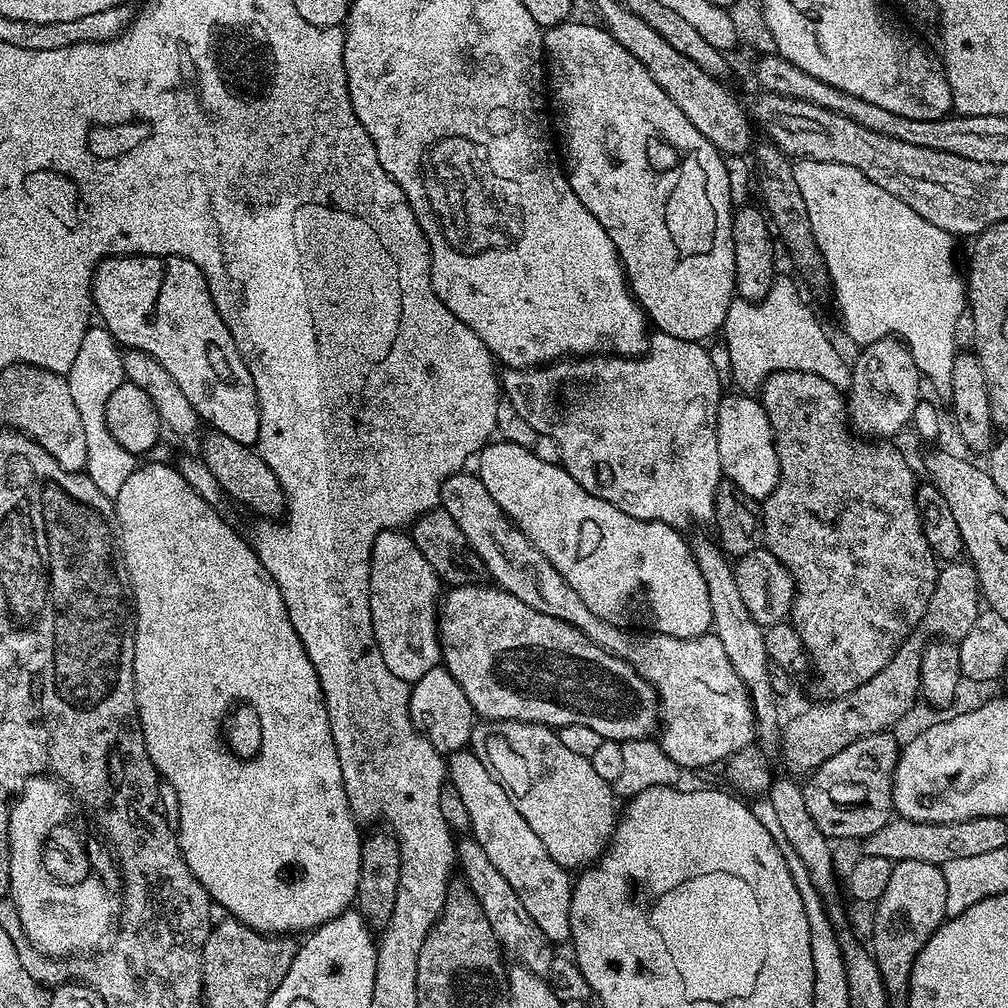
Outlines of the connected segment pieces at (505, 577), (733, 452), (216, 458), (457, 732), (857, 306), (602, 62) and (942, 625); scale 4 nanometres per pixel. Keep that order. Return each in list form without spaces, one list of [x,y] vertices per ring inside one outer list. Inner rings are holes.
[[[461,470],[446,478],[446,482],[440,485],[439,507],[444,508],[446,514],[454,518],[454,522],[458,522],[458,530],[462,530],[468,547],[474,554],[478,554],[478,558],[482,558],[485,573],[496,579],[493,580],[495,587],[514,594],[514,598],[518,598],[518,602],[526,602],[530,610],[550,614],[550,618],[558,618],[574,626],[582,634],[586,634],[590,642],[622,658],[627,664],[634,666],[640,677],[652,683],[660,698],[662,709],[662,727],[658,732],[658,743],[662,751],[681,770],[698,767],[700,760],[709,760],[712,764],[718,763],[719,760],[720,763],[727,761],[728,757],[753,743],[756,736],[756,713],[752,710],[752,698],[748,695],[748,688],[742,682],[738,670],[726,656],[725,647],[715,634],[685,640],[659,634],[630,634],[629,629],[619,628],[598,618],[598,614],[594,614],[594,610],[590,610],[590,606],[586,606],[586,602],[578,598],[578,590],[574,590],[574,586],[570,586],[570,582],[566,582],[566,578],[562,578],[562,574],[558,574],[558,570],[550,566],[546,554],[542,554],[542,550],[538,550],[538,546],[534,546],[530,538],[526,538],[526,534],[518,530],[516,523],[505,516],[502,506],[498,506],[494,498],[490,498],[490,490],[482,486],[479,475],[472,473],[471,476],[468,470]]]
[[[721,395],[718,406],[718,454],[720,471],[727,483],[738,486],[751,500],[762,502],[780,481],[780,463],[772,433],[772,423],[759,399]]]
[[[215,430],[205,431],[203,436],[204,441],[200,444],[198,455],[206,462],[206,470],[210,470],[214,478],[218,478],[224,495],[229,501],[241,500],[246,507],[253,508],[260,518],[276,518],[285,511],[284,495],[278,478],[274,470],[270,470],[270,466],[262,462],[260,453],[255,447],[234,442],[234,438],[226,438],[226,434]]]
[[[443,666],[431,668],[422,674],[422,678],[414,681],[411,689],[410,718],[417,732],[422,733],[430,746],[434,746],[434,750],[441,754],[465,751],[472,738],[474,713],[470,698],[466,698],[462,686],[458,686],[454,674],[450,674]]]
[[[801,159],[793,172],[806,202],[810,227],[824,259],[830,288],[836,291],[845,334],[857,346],[895,336],[907,344],[912,355],[920,355],[924,365],[952,363],[958,351],[956,327],[966,316],[966,284],[952,261],[954,237],[914,214],[906,202],[894,198],[894,194],[882,190],[882,186],[870,182],[866,174],[850,166]]]
[[[565,22],[553,28],[543,29],[544,51],[546,53],[546,76],[550,81],[550,96],[560,103],[560,108],[564,113],[560,116],[560,128],[558,124],[558,136],[564,139],[564,148],[568,151],[568,164],[566,175],[574,194],[578,194],[578,202],[602,222],[606,234],[610,234],[610,242],[620,255],[620,263],[624,265],[624,271],[628,278],[628,286],[632,289],[632,294],[640,307],[644,309],[645,316],[648,317],[653,329],[670,334],[674,338],[683,340],[694,340],[697,342],[707,341],[707,336],[712,336],[721,331],[724,327],[726,310],[730,302],[737,295],[736,275],[734,274],[734,242],[732,241],[732,214],[734,203],[732,204],[732,180],[728,177],[728,168],[724,165],[725,157],[715,148],[702,134],[698,134],[698,129],[670,102],[666,90],[650,78],[646,66],[642,64],[630,52],[626,46],[622,46],[613,36],[608,33],[608,29],[599,23],[593,24],[572,24]]]
[[[963,559],[945,563],[940,568],[936,579],[934,594],[928,603],[928,609],[921,620],[919,630],[902,642],[894,658],[870,682],[858,686],[845,696],[825,699],[824,704],[816,704],[805,712],[800,712],[792,721],[782,728],[782,745],[784,744],[784,764],[792,772],[811,774],[822,766],[828,758],[834,757],[840,750],[868,735],[887,732],[896,724],[922,696],[920,671],[924,657],[926,637],[939,638],[949,642],[959,642],[970,634],[974,622],[982,611],[982,593],[980,579],[970,562]]]

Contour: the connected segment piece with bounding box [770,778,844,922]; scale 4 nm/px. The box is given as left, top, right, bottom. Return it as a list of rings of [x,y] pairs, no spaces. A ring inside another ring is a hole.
[[[776,778],[772,781],[770,799],[774,811],[778,814],[782,830],[786,833],[786,838],[790,838],[790,844],[794,846],[794,850],[798,850],[798,856],[802,858],[821,900],[827,905],[828,915],[832,917],[833,921],[840,922],[844,916],[844,908],[836,903],[840,900],[840,892],[842,896],[842,884],[841,881],[840,884],[836,881],[836,860],[832,857],[831,848],[833,845],[829,838],[824,836],[822,830],[815,825],[814,818],[810,816],[803,791],[798,787],[798,784],[796,788],[796,784],[792,780]]]

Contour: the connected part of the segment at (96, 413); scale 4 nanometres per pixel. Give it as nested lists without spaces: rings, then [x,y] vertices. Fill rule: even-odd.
[[[90,326],[86,334],[82,334],[82,346],[78,346],[78,354],[74,357],[74,366],[66,373],[70,386],[70,394],[74,398],[74,406],[82,418],[82,430],[86,430],[86,466],[84,472],[102,490],[102,494],[116,497],[122,490],[126,478],[134,474],[138,467],[137,457],[130,450],[118,446],[106,426],[106,402],[110,402],[110,394],[125,384],[124,359],[118,349],[116,339],[103,326]]]

